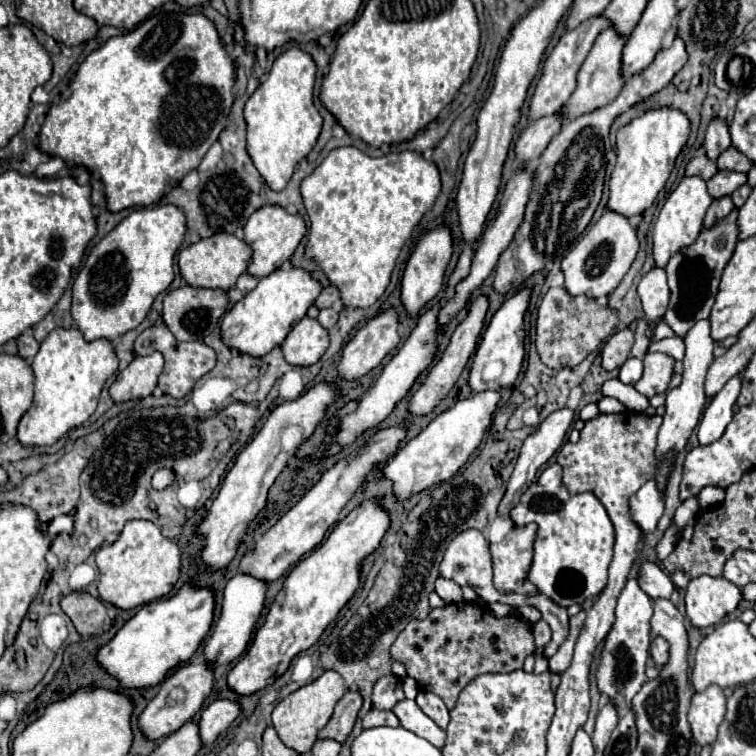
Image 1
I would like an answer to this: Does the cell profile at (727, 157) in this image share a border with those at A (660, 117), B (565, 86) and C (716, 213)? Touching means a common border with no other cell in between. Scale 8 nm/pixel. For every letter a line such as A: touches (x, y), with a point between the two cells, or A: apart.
A: apart
B: apart
C: apart

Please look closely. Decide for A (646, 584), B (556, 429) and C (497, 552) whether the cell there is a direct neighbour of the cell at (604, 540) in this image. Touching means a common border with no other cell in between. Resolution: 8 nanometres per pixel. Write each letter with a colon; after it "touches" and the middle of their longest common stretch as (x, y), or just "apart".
A: apart
B: touches (526, 490)
C: touches (533, 553)

